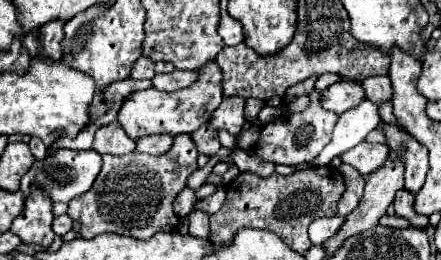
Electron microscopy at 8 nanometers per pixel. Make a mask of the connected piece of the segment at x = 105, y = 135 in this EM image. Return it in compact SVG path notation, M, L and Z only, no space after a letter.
M112 121L112 123L108 123L96 131L92 149L98 151L100 155L106 155L106 153L126 155L126 153L136 149L136 143L132 139L128 139L126 131L120 127L118 121Z

